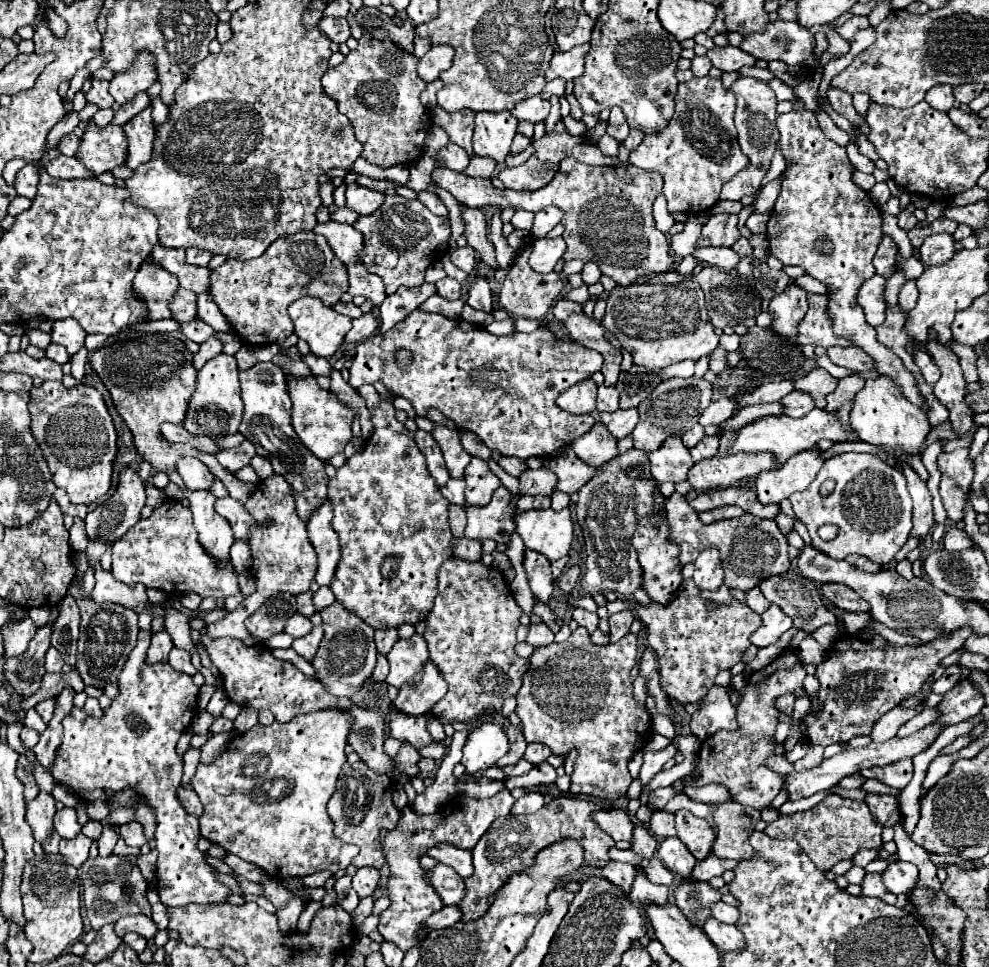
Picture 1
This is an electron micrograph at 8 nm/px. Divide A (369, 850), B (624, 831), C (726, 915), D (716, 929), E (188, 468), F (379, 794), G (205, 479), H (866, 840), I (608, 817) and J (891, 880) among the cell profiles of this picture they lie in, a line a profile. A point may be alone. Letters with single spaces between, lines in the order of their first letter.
A F
B I
C
D
E G
H
J

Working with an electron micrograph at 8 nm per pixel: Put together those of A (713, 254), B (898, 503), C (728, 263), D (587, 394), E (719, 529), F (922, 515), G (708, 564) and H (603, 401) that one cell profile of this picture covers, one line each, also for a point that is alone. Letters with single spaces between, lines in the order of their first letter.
A C
B
D
E
F
G
H

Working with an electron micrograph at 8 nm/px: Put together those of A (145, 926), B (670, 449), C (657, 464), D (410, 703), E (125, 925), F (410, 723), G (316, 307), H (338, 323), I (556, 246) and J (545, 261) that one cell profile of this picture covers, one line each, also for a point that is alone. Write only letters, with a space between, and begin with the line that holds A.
A E
B C
D
F
G H
I J

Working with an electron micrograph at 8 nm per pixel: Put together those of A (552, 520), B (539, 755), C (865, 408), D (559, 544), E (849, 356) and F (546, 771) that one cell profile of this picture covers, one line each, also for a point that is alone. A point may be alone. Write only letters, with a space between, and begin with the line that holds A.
A D
B
C
E
F

